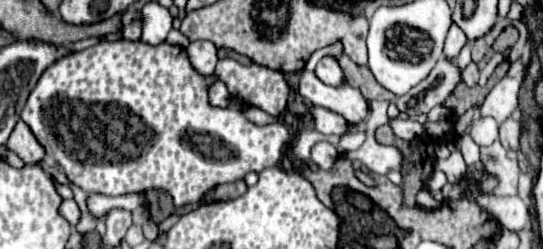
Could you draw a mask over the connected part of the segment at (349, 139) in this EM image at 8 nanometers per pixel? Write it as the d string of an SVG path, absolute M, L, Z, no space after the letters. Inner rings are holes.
M359 132L354 134L345 133L344 135L342 135L337 145L338 153L343 154L346 152L356 150L361 146L365 138L366 138L365 132Z

